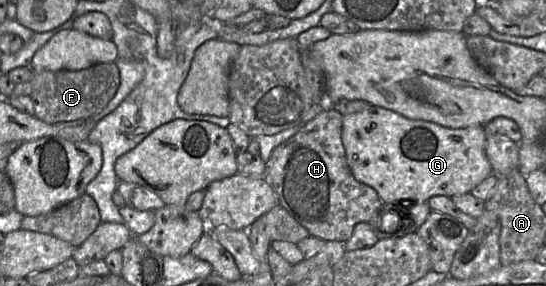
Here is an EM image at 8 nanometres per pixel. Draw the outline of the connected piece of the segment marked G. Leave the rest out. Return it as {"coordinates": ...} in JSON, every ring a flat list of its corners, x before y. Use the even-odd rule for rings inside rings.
{"coordinates":[[368,106,343,116,342,143,352,175,358,182,376,190,384,206,427,202,431,197,439,195,451,198,470,193,494,173,485,153,486,133,483,126,453,129,430,121,409,119,382,107]]}

